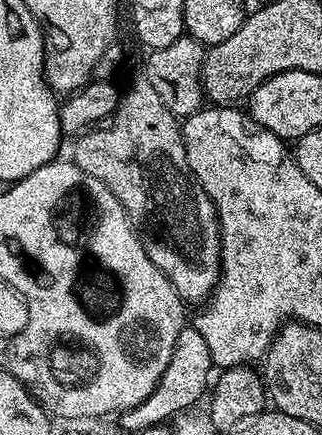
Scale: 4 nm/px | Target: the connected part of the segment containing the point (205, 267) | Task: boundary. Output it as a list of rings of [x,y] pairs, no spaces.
[[[137,76],[129,87],[124,87],[108,125],[90,129],[74,141],[78,142],[73,146],[71,161],[80,170],[95,176],[107,188],[111,188],[119,204],[123,204],[147,256],[151,256],[155,268],[159,268],[159,272],[171,280],[177,295],[186,303],[201,304],[217,287],[221,275],[221,223],[217,220],[215,204],[189,167],[181,127],[179,119],[169,111],[167,104],[163,104],[159,92],[155,92],[155,88],[151,88],[143,76]]]

